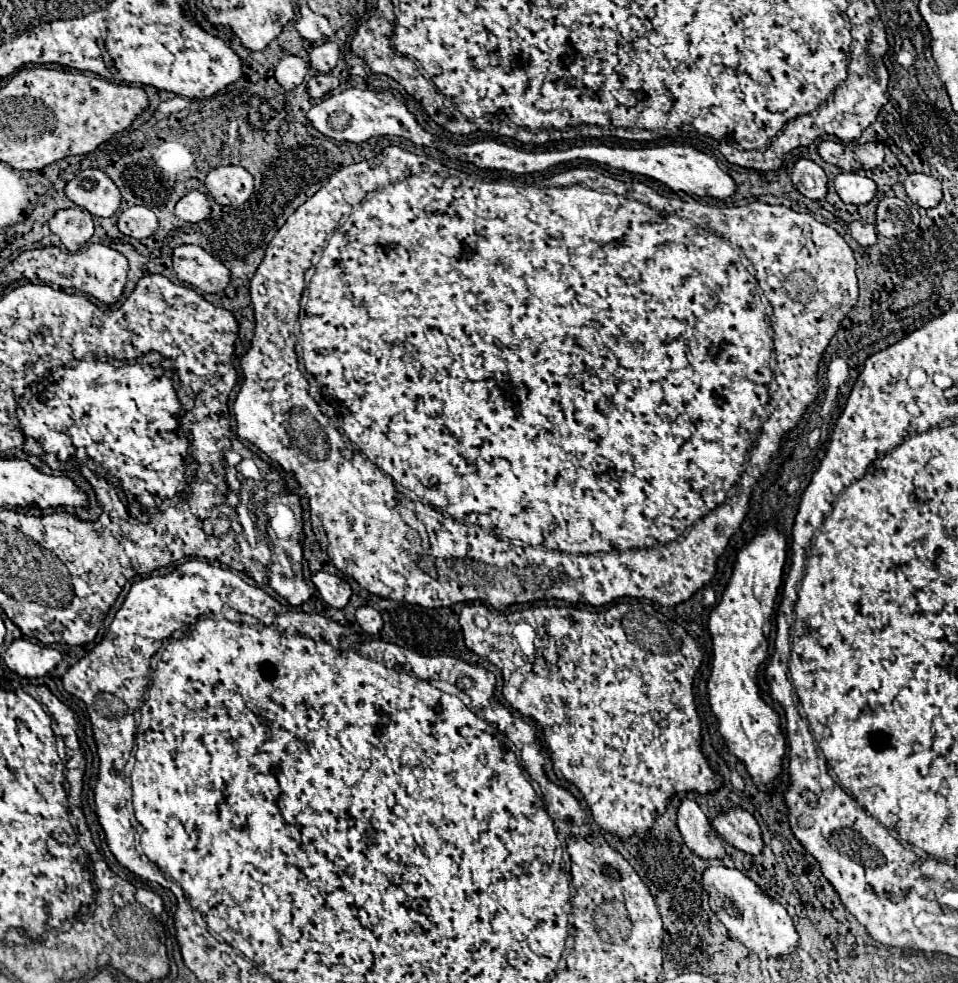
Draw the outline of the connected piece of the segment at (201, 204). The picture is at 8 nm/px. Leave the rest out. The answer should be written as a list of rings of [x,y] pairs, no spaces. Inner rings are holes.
[[[199,190],[185,194],[175,206],[175,216],[183,222],[201,222],[209,218],[209,214],[211,214],[209,196]]]

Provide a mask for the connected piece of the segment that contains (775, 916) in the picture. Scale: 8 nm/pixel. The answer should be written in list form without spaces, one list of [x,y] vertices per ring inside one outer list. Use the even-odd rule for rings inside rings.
[[[711,866],[703,872],[703,888],[709,894],[711,910],[723,922],[723,926],[735,936],[741,944],[753,950],[759,960],[789,956],[797,950],[799,934],[791,922],[787,910],[773,898],[769,898],[753,880],[743,872],[725,866]]]

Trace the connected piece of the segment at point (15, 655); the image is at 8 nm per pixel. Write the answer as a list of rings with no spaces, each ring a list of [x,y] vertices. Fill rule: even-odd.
[[[15,640],[7,648],[3,660],[11,672],[23,678],[41,678],[61,662],[61,654],[55,648],[33,644],[29,640]]]

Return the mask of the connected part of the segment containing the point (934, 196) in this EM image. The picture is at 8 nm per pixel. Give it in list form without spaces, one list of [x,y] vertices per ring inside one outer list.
[[[909,174],[903,182],[909,198],[921,208],[935,208],[941,202],[941,182],[927,174]]]

